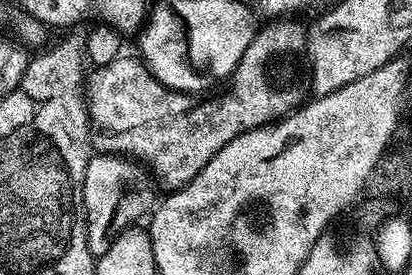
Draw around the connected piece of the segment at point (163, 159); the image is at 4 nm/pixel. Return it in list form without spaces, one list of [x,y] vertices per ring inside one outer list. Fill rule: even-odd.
[[[279,17],[264,27],[262,24],[230,75],[227,92],[196,107],[187,107],[186,94],[176,94],[157,81],[142,58],[123,53],[109,65],[94,68],[85,79],[85,104],[98,150],[138,161],[167,189],[193,181],[233,137],[290,115],[308,98],[305,60],[309,31],[293,18]]]

